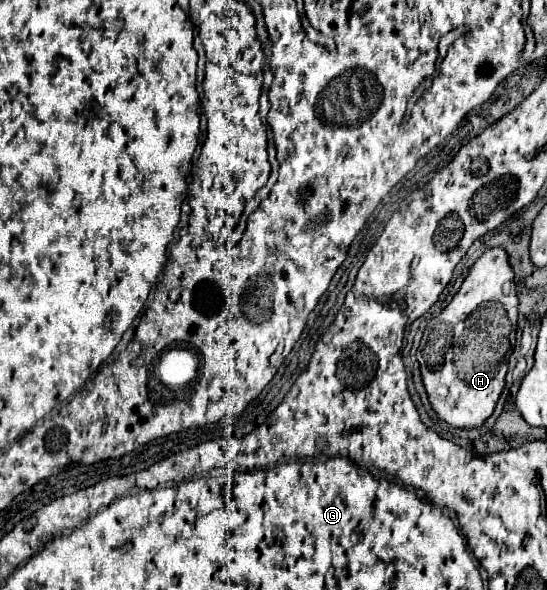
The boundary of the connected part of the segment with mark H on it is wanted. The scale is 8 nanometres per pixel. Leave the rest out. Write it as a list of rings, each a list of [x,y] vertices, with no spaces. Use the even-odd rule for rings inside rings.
[[[497,246],[473,264],[453,300],[423,330],[417,348],[421,378],[433,410],[447,424],[473,428],[491,416],[505,386],[511,338],[517,330],[517,306],[513,268],[507,252]]]

